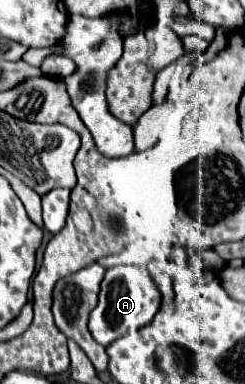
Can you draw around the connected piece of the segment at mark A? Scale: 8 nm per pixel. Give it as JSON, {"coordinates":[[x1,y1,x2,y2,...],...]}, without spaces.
{"coordinates":[[114,266,108,268,100,284,98,306,90,314,90,334,102,346,108,346,122,334,146,326,160,308,160,290,156,288,150,272,142,266]]}

